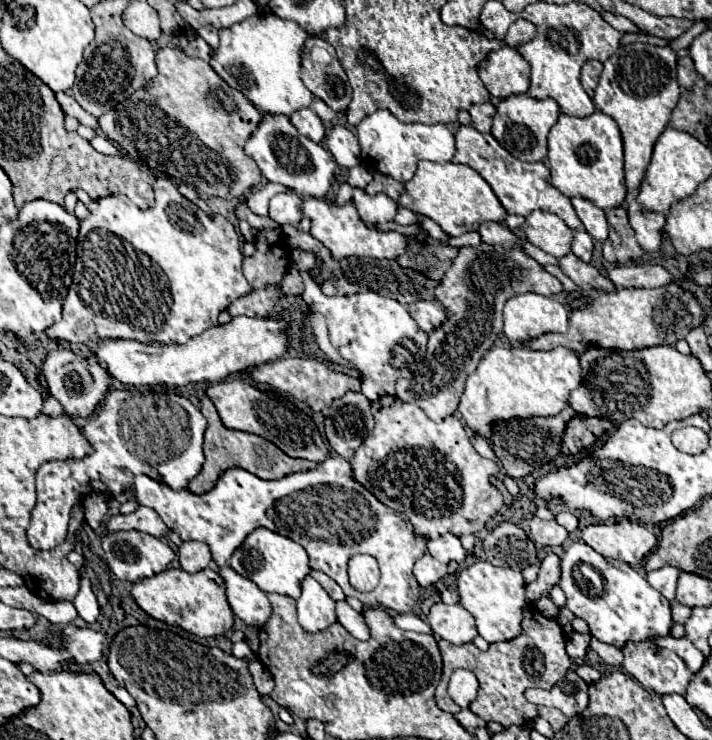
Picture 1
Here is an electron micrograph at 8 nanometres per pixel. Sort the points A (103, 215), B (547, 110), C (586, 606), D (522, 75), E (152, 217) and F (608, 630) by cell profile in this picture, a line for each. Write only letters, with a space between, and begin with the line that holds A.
A E
B
C F
D

